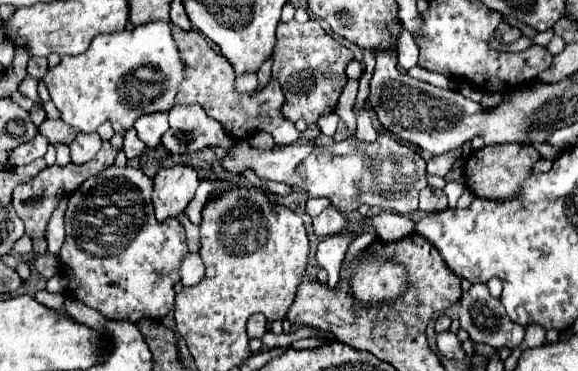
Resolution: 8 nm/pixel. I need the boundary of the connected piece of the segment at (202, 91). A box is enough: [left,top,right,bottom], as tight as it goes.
[173,26,301,146]

